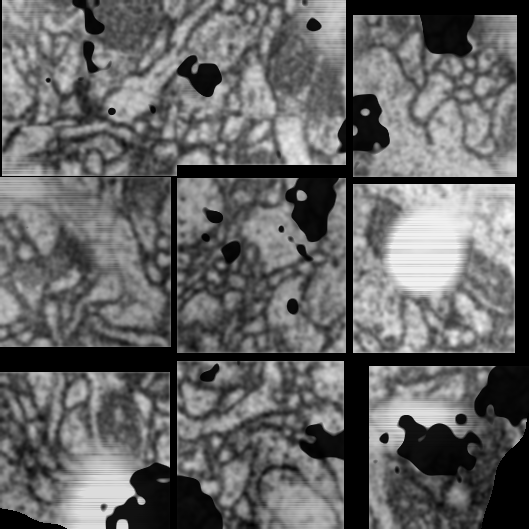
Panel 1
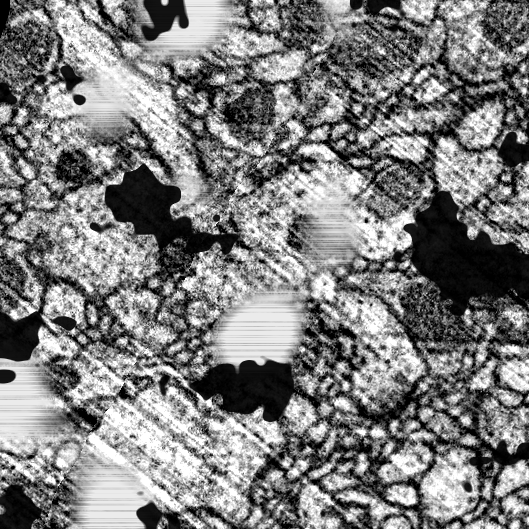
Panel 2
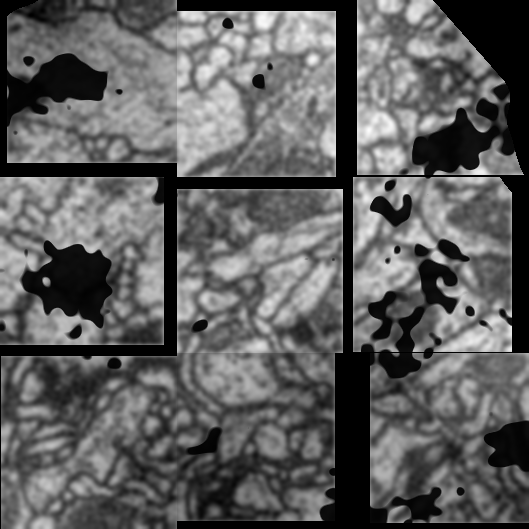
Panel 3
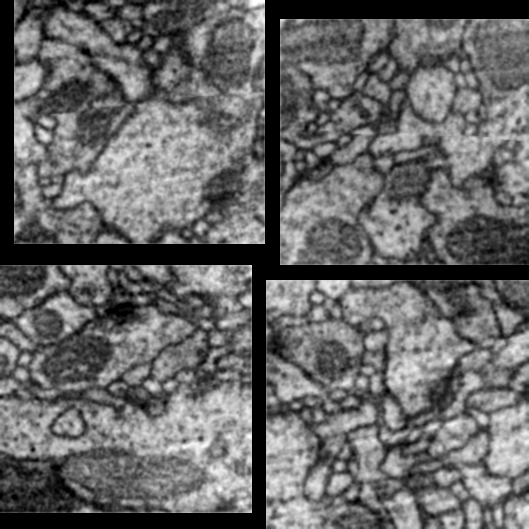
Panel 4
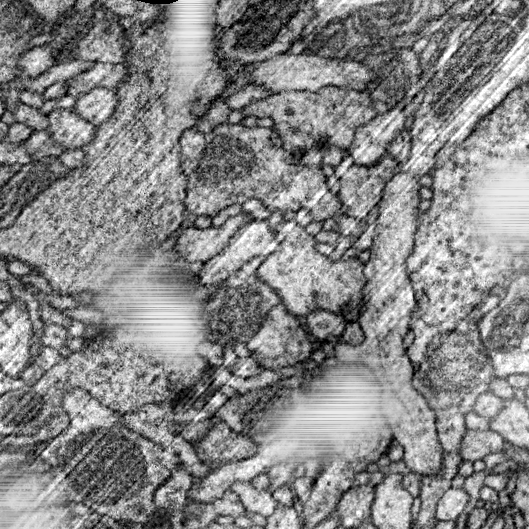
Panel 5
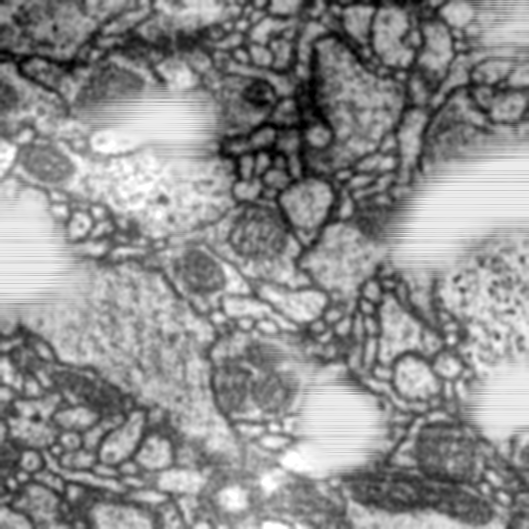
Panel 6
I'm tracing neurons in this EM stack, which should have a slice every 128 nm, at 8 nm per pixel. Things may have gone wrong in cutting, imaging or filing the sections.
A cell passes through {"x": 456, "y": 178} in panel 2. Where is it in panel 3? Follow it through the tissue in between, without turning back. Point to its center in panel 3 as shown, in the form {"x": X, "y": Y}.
{"x": 9, "y": 272}

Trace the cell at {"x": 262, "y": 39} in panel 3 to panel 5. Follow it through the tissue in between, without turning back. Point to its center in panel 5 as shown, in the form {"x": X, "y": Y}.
{"x": 40, "y": 146}

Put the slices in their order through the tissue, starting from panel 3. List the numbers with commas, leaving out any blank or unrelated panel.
3, 1, 5, 6, 4, 2

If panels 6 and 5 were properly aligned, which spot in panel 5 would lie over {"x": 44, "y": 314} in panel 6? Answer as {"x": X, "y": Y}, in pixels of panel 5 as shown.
{"x": 14, "y": 254}

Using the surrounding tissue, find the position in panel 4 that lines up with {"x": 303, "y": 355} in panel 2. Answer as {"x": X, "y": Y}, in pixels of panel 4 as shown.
{"x": 335, "y": 352}

